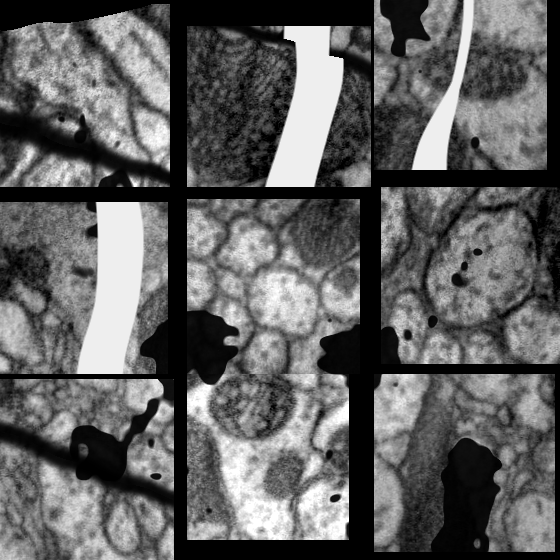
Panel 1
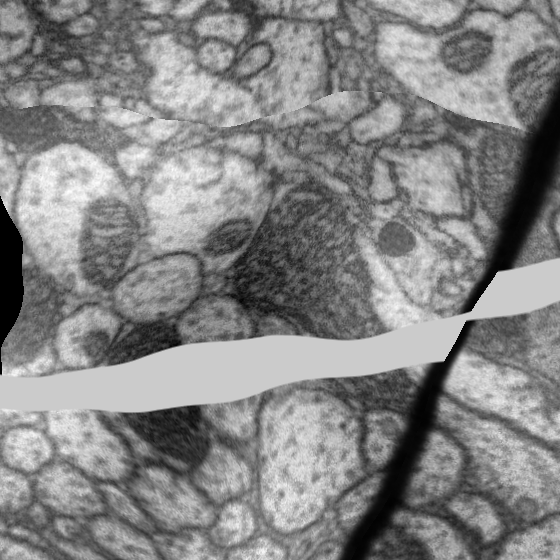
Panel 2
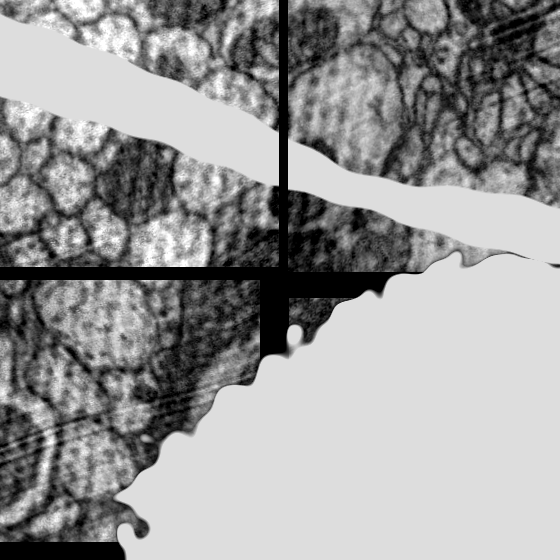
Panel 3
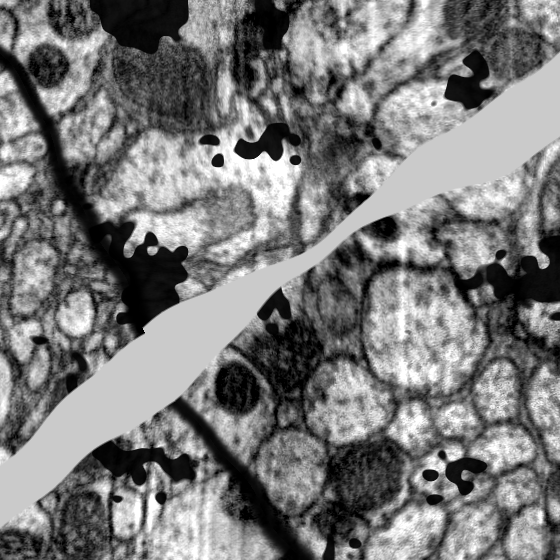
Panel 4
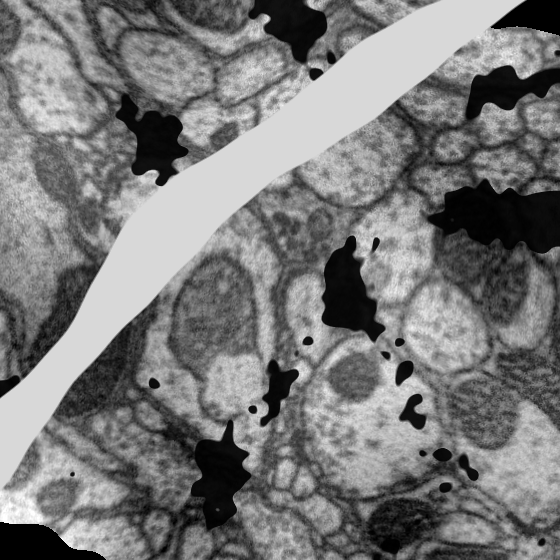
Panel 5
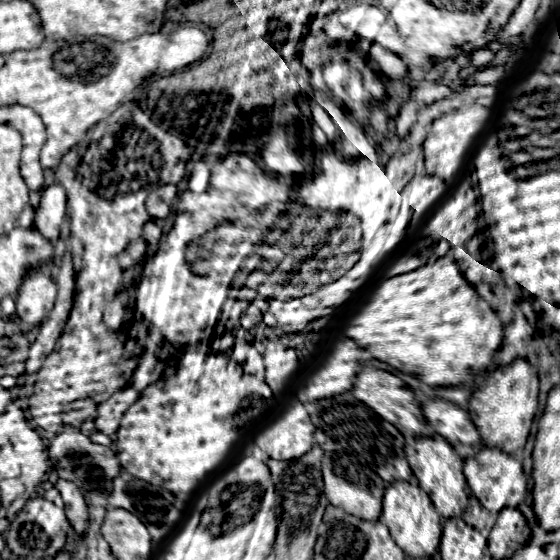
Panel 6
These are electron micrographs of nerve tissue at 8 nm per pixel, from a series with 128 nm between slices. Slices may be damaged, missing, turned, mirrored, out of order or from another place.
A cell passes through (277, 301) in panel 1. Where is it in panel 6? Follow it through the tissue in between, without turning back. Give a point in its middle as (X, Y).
(412, 522)

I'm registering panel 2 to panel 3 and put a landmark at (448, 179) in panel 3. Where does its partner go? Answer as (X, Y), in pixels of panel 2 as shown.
(251, 92)

